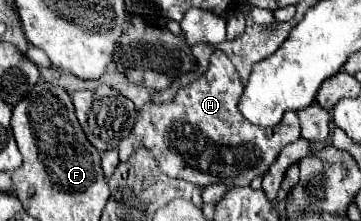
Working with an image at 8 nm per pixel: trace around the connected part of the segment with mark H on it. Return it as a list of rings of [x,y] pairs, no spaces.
[[[213,50],[209,70],[203,78],[181,88],[169,104],[147,104],[127,138],[119,144],[119,159],[125,161],[137,146],[145,144],[153,150],[161,172],[173,178],[201,184],[249,186],[253,178],[261,178],[277,160],[279,152],[299,140],[299,120],[295,112],[287,112],[279,126],[259,128],[247,122],[239,110],[237,100],[243,92],[237,70],[221,50]]]

